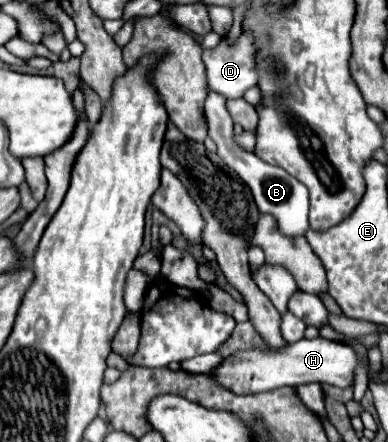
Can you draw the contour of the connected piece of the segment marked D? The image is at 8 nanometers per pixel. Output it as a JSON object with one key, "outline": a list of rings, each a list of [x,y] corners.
{"outline":[[[242,32],[234,46],[222,40],[216,48],[204,50],[202,60],[206,64],[208,86],[220,92],[224,98],[242,98],[242,94],[256,86],[254,72],[254,48],[250,32]]]}

